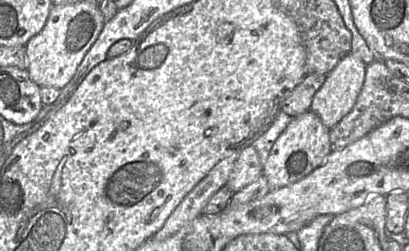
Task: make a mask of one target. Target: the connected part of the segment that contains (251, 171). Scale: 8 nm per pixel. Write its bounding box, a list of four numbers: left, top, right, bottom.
[226,144,263,193]

